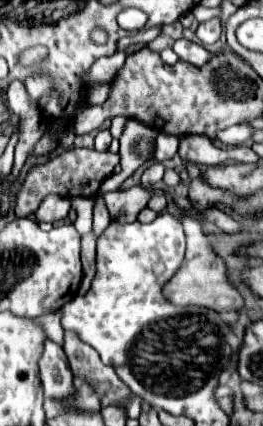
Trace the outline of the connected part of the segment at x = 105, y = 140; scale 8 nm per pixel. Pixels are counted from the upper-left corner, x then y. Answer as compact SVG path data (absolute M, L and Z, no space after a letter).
M101 129L99 133L97 133L97 137L95 137L95 149L97 151L107 151L109 149L109 145L111 145L111 131L109 129Z

